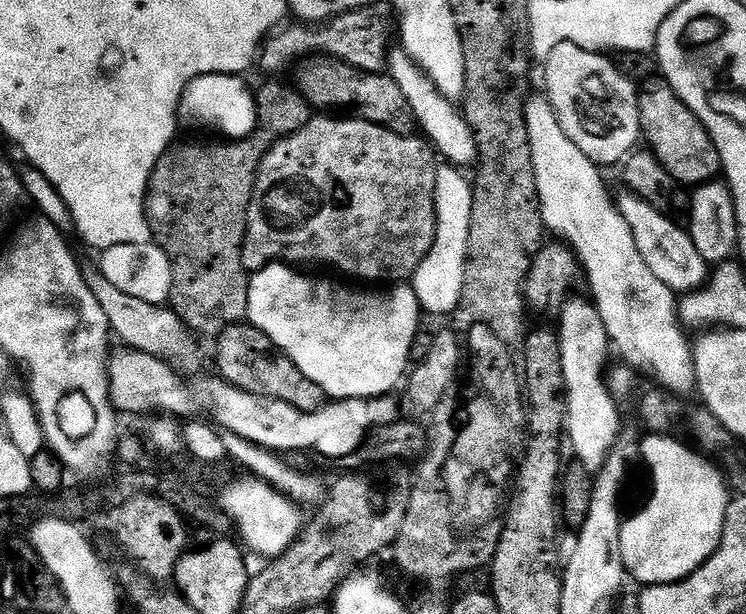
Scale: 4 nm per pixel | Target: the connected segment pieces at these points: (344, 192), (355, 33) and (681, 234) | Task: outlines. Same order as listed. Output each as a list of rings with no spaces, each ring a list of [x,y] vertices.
[[[316,114],[313,115],[308,121],[305,122],[298,130],[294,130],[294,134],[289,136],[282,136],[276,143],[272,144],[266,154],[262,158],[262,162],[258,166],[256,171],[256,177],[254,178],[254,190],[252,191],[252,197],[250,198],[250,206],[246,210],[246,230],[244,231],[244,241],[242,242],[242,250],[240,251],[240,261],[244,267],[244,271],[251,274],[258,271],[262,266],[273,262],[287,262],[293,266],[300,266],[299,264],[329,264],[332,268],[337,268],[341,272],[339,275],[344,278],[351,278],[356,282],[368,282],[364,280],[384,280],[380,282],[404,282],[407,281],[416,273],[416,268],[422,262],[422,258],[426,258],[426,254],[430,250],[432,245],[432,233],[436,230],[436,208],[432,205],[432,190],[436,185],[436,174],[438,171],[437,165],[432,165],[432,156],[434,152],[431,147],[419,135],[413,134],[410,136],[403,136],[398,134],[394,130],[389,128],[383,128],[378,126],[374,122],[366,122],[365,120],[354,120],[351,118],[337,118],[332,114]]]
[[[384,2],[375,8],[344,12],[340,16],[323,22],[291,22],[277,27],[264,37],[258,53],[258,64],[268,74],[280,74],[293,67],[297,62],[314,56],[330,56],[333,60],[341,60],[355,68],[367,72],[378,72],[385,67],[388,44],[388,28],[384,19],[393,15],[391,3]]]
[[[627,190],[621,192],[621,196],[616,196],[614,200],[616,209],[632,232],[636,252],[642,254],[642,262],[646,262],[646,266],[654,270],[654,278],[661,280],[676,294],[691,293],[705,283],[710,275],[709,265],[695,250],[687,231],[661,209],[650,206],[642,198],[633,196]]]

